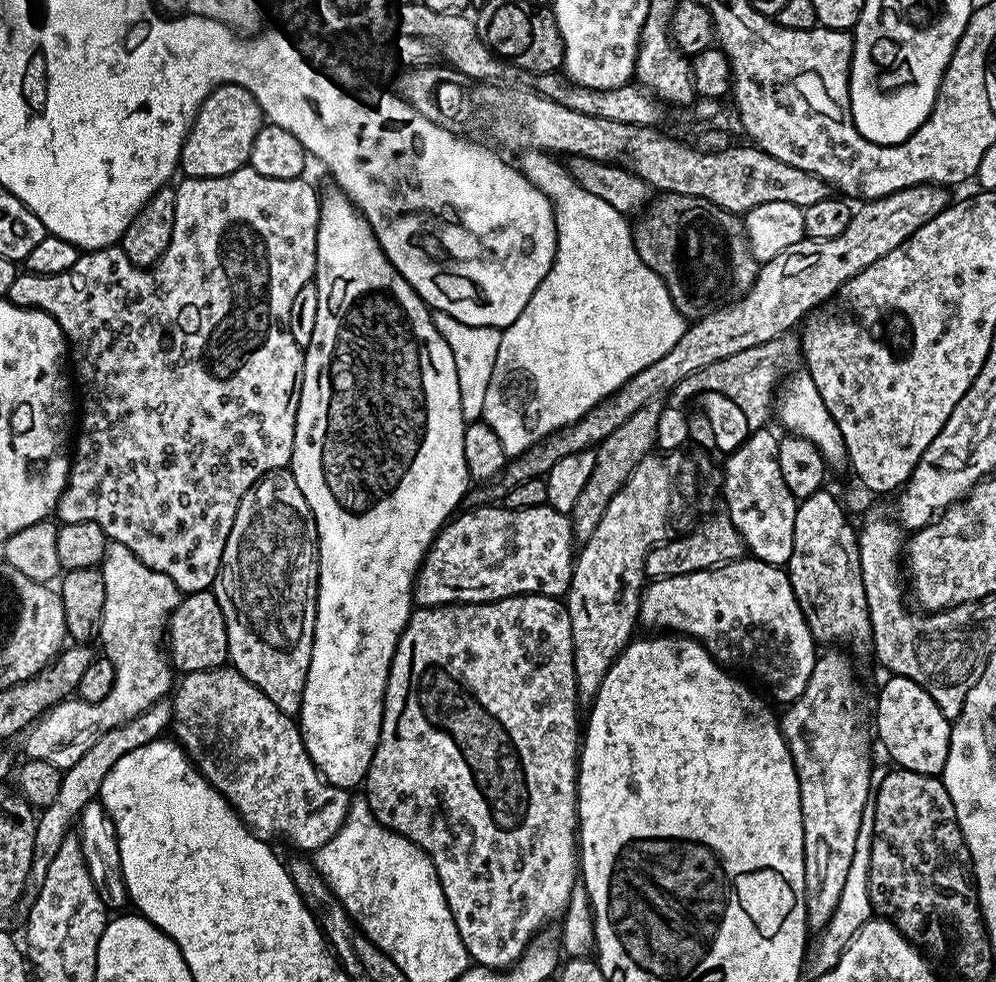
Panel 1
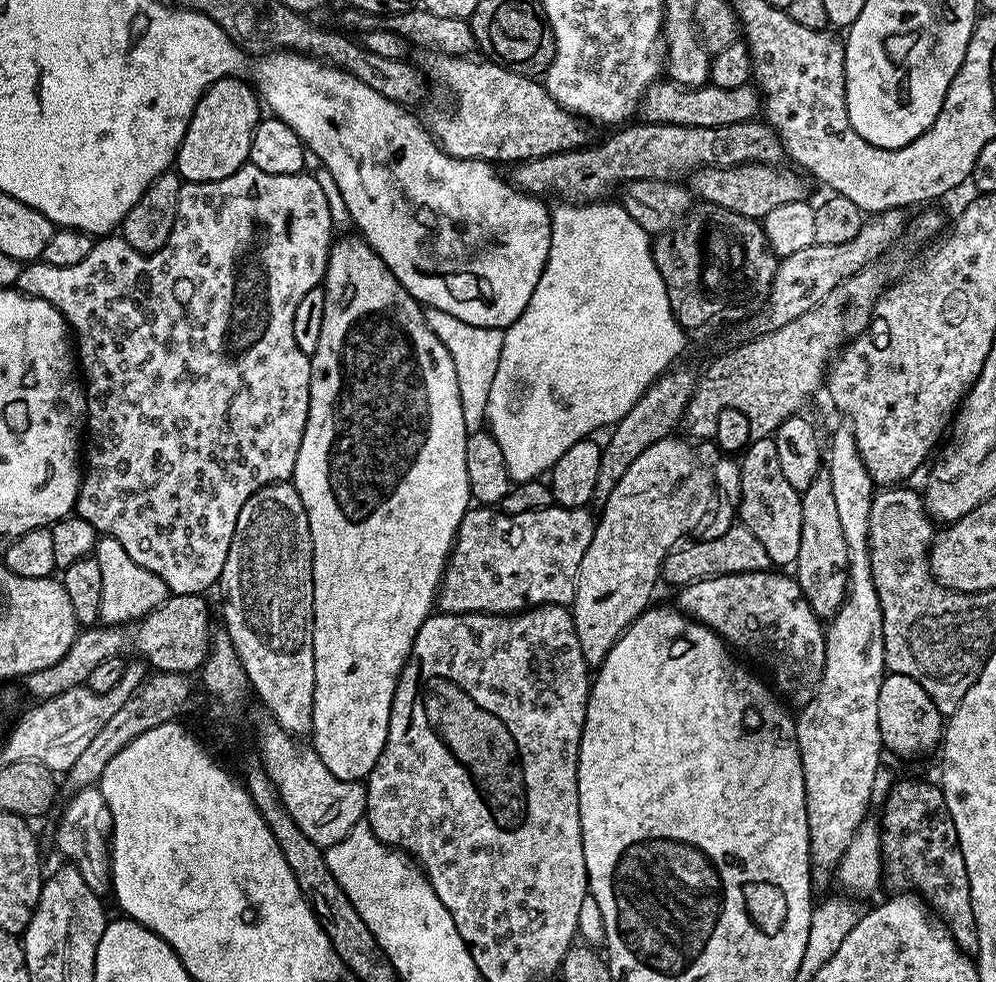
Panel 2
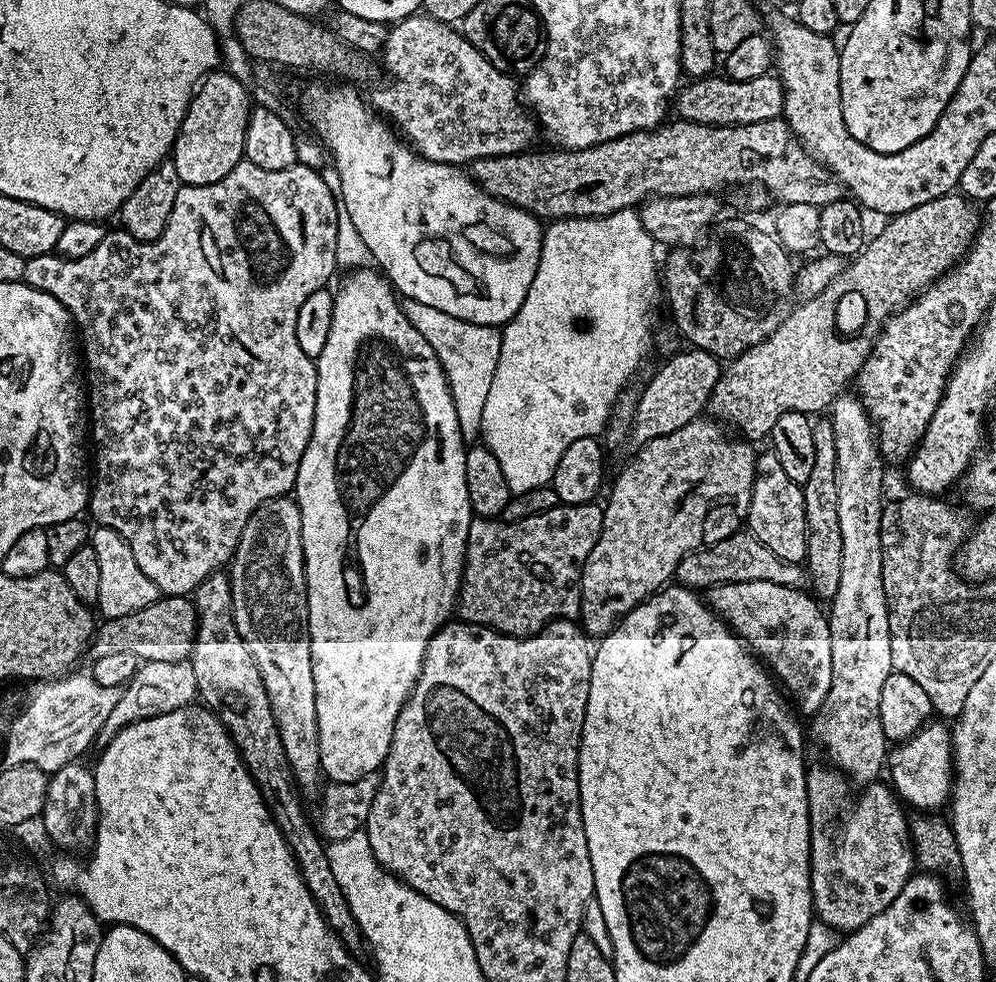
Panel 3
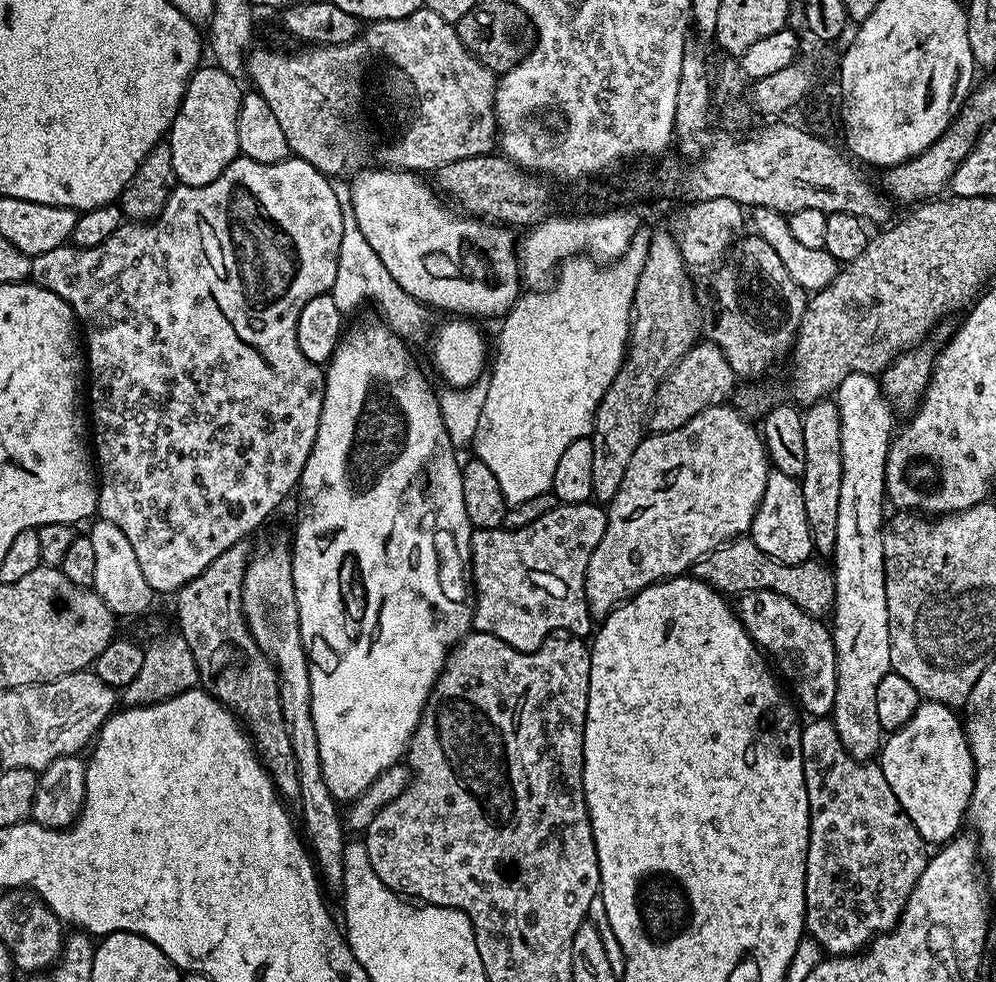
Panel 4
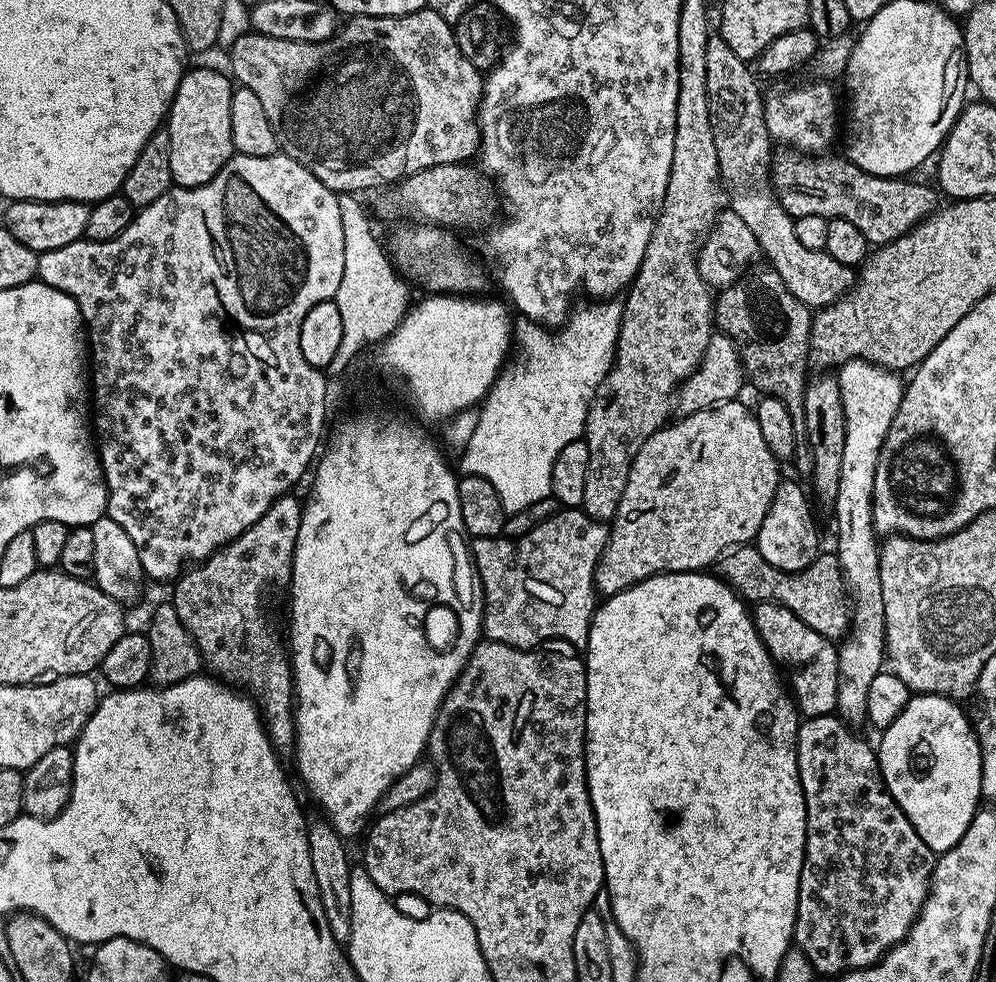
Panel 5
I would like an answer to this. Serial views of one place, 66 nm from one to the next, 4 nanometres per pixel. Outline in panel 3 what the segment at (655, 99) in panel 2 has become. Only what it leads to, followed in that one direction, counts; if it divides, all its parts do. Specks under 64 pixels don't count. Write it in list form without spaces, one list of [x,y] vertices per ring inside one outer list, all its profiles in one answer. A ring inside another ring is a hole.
[[[713,74],[693,79],[686,84],[675,93],[674,112],[676,108],[675,115],[692,124],[713,124],[719,128],[729,128],[735,124],[774,120],[784,110],[784,87],[780,77],[775,74],[765,74],[749,80],[730,80],[723,75]]]

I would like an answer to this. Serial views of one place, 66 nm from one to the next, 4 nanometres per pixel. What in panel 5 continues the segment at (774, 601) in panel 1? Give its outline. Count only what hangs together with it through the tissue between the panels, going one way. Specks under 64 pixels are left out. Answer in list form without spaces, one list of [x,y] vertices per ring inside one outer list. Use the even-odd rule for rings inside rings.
[[[781,604],[755,605],[752,621],[756,623],[756,629],[766,650],[786,673],[786,680],[797,709],[805,717],[835,713],[840,673],[837,645],[822,634],[818,634],[818,630],[810,630],[810,626],[806,626],[806,622],[798,618],[798,614],[786,610],[786,606]]]

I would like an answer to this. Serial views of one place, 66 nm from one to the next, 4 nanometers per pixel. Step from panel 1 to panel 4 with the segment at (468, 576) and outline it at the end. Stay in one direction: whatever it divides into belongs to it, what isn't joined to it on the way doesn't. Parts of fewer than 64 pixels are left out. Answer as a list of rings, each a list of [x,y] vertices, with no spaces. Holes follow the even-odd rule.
[[[595,502],[557,503],[550,514],[542,514],[542,518],[538,518],[538,522],[530,522],[530,526],[475,529],[466,544],[470,553],[470,588],[474,593],[472,628],[494,634],[494,638],[506,642],[519,652],[533,652],[553,634],[587,637],[587,632],[589,635],[593,631],[594,618],[588,613],[584,589],[586,566],[590,562],[590,554],[598,542],[602,542],[607,521],[607,511]]]

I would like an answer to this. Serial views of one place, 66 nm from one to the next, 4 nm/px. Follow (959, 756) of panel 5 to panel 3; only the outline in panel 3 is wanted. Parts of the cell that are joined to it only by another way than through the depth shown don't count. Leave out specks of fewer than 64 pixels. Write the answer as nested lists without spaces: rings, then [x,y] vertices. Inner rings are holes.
[[[925,724],[908,740],[897,743],[886,761],[887,771],[892,771],[890,784],[897,797],[905,805],[913,804],[914,807],[920,808],[916,810],[932,810],[928,808],[940,808],[943,804],[945,807],[952,794],[952,734],[949,725],[944,724]]]

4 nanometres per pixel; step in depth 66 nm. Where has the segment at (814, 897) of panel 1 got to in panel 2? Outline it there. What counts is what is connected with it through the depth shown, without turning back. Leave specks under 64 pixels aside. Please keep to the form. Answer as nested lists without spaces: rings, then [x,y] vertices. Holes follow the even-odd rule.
[[[843,426],[832,436],[832,445],[826,448],[826,470],[830,474],[830,486],[834,486],[834,499],[838,518],[842,518],[842,534],[846,534],[848,546],[848,599],[844,601],[827,625],[824,634],[826,658],[822,678],[816,683],[816,693],[810,702],[799,709],[795,717],[798,750],[802,758],[802,774],[806,786],[806,814],[808,837],[812,855],[812,882],[817,889],[834,880],[834,873],[842,854],[850,846],[854,834],[865,823],[868,807],[872,804],[874,774],[882,762],[880,755],[886,749],[882,742],[882,730],[878,730],[878,694],[886,675],[884,667],[884,635],[882,634],[882,610],[870,570],[868,535],[870,534],[870,508],[874,495],[872,478],[858,454],[856,439],[851,427]]]

